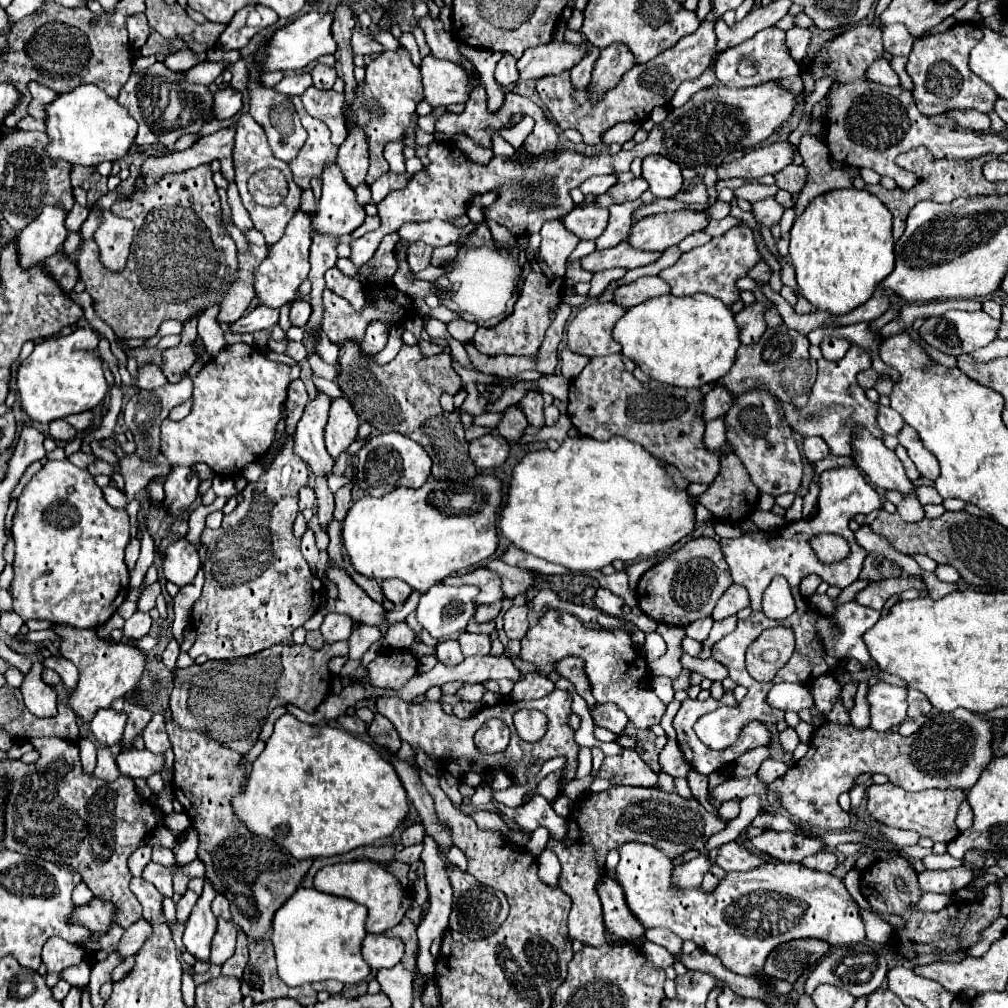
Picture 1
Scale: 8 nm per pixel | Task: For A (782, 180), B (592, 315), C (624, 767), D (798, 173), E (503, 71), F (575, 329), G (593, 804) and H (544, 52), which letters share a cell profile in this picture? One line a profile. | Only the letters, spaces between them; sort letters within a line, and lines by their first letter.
A D
B F
C
E
G
H

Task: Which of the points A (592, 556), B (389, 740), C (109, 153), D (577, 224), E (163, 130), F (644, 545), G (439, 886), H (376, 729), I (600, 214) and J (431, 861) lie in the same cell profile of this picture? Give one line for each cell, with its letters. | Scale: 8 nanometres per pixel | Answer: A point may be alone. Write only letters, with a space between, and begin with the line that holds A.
A F
B H
C
D I
E
G J

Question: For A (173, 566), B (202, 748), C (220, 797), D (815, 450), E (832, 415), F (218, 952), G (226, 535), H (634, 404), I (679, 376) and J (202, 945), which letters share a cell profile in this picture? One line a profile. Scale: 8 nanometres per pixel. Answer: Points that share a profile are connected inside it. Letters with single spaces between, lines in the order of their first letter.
A
B C
D
E
F
G
H
I
J

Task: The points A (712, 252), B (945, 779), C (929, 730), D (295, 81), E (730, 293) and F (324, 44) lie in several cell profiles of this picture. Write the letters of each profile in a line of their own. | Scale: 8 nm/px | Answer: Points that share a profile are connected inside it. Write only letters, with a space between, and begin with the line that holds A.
A E
B C
D
F

